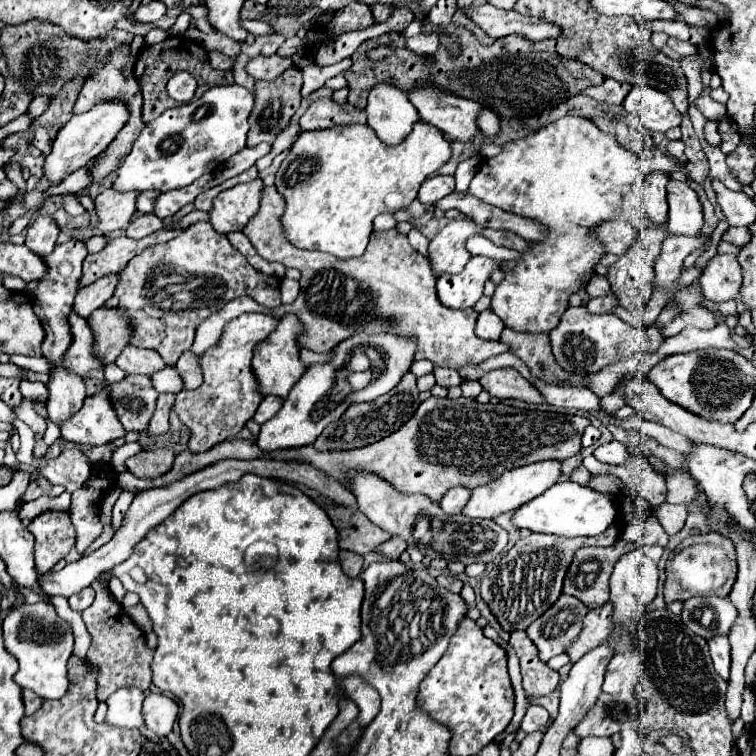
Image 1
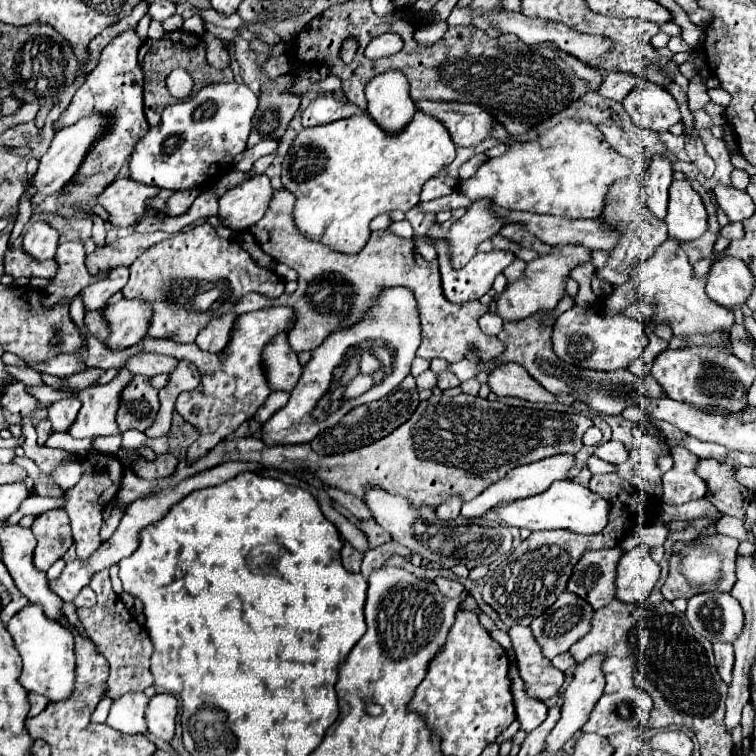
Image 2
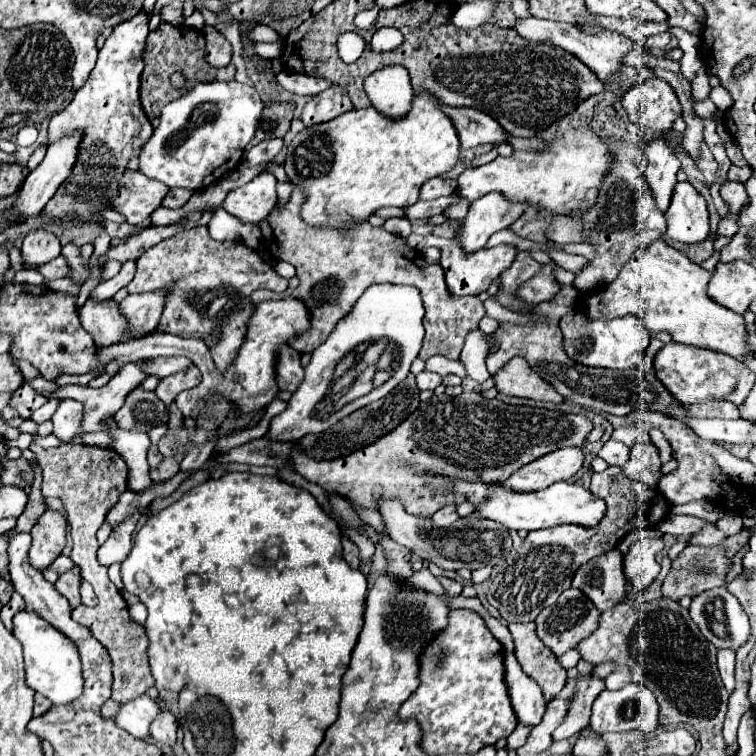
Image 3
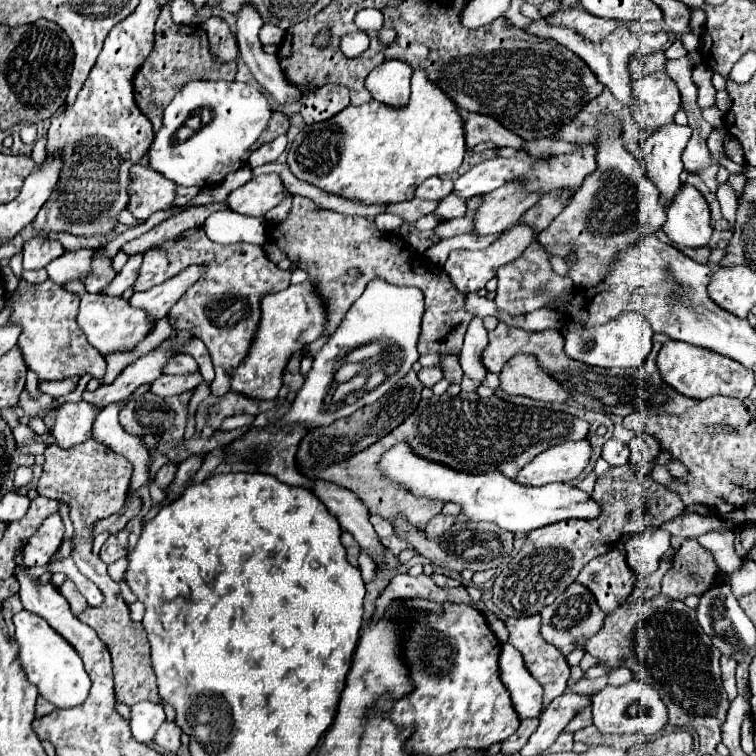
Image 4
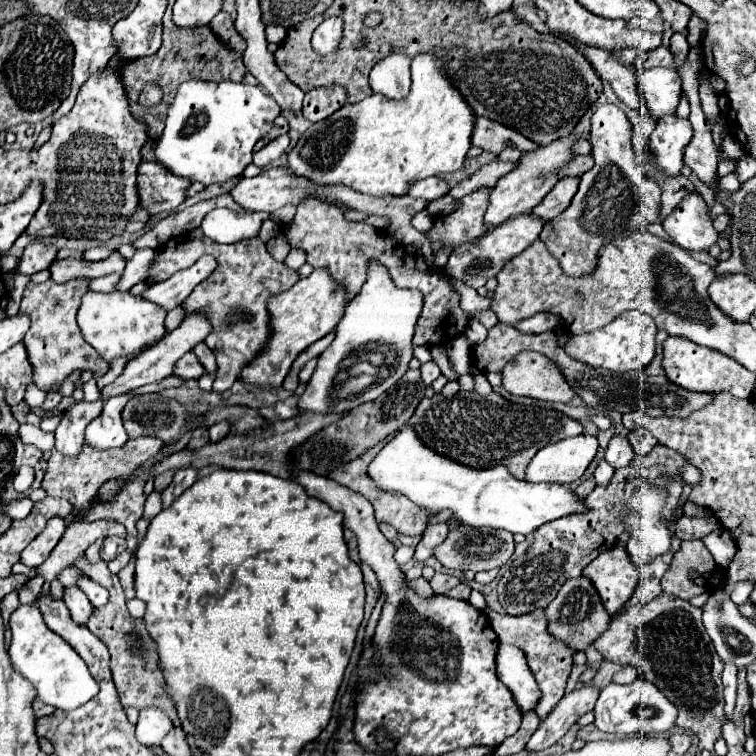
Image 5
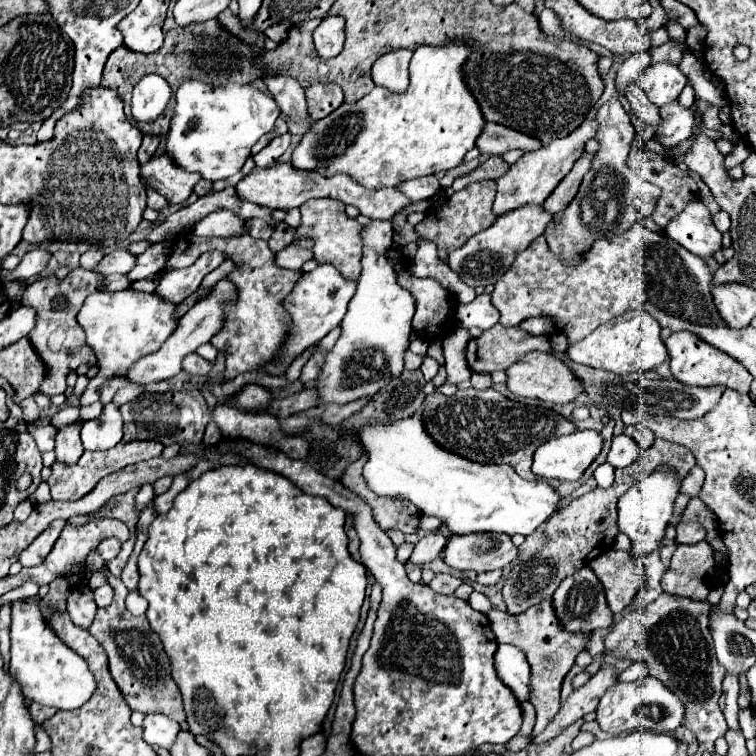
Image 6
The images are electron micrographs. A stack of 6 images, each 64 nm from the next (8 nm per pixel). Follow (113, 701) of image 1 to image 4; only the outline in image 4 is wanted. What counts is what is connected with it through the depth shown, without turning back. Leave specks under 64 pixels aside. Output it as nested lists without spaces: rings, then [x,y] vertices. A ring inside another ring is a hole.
[[[154,702],[132,704],[130,706],[130,718],[128,718],[132,736],[138,742],[152,744],[154,734],[160,728],[160,722],[164,722],[164,718],[166,718],[166,714],[164,714],[160,704],[154,704]]]

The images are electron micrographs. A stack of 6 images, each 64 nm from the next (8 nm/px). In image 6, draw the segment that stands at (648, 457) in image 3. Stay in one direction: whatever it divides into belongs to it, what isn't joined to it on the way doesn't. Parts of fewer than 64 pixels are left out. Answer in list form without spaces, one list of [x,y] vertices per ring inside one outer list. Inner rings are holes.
[[[626,426],[624,434],[630,436],[638,444],[640,450],[648,450],[652,446],[652,442],[654,442],[654,434],[644,426]]]

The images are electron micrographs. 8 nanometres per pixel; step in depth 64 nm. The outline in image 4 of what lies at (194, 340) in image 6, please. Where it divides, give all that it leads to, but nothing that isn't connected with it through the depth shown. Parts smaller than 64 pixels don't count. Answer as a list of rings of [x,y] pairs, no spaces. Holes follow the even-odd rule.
[[[176,332],[174,340],[166,340],[164,344],[160,344],[156,350],[152,350],[150,354],[140,356],[138,360],[134,360],[130,366],[126,366],[120,376],[112,382],[112,384],[102,384],[98,390],[88,392],[84,390],[82,400],[86,400],[88,404],[96,406],[98,410],[104,410],[108,404],[114,402],[124,402],[130,398],[130,394],[144,382],[154,382],[158,376],[162,376],[162,368],[168,362],[168,358],[176,356],[172,352],[174,344],[184,344],[188,342],[192,336],[184,334],[184,332]]]

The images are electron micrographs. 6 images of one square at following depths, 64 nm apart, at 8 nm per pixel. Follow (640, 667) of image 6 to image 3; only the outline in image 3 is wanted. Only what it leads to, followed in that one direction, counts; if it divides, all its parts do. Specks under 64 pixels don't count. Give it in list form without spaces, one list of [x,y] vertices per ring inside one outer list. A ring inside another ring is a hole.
[[[620,670],[612,672],[612,674],[606,678],[606,688],[608,688],[608,690],[618,690],[618,688],[622,688],[622,686],[626,686],[626,684],[628,684],[628,674],[624,674],[624,672],[620,672]]]

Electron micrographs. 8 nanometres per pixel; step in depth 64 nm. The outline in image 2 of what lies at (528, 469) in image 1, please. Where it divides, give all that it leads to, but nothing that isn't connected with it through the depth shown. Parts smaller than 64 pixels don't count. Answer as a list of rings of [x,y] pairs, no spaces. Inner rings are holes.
[[[558,454],[558,456],[544,458],[544,460],[526,464],[526,466],[518,466],[518,468],[510,470],[502,480],[494,482],[494,484],[488,486],[484,492],[480,492],[474,500],[464,502],[464,506],[462,506],[462,516],[466,516],[466,518],[480,518],[480,516],[488,514],[490,510],[494,510],[496,506],[500,506],[500,504],[504,504],[504,502],[514,502],[514,500],[522,500],[522,498],[536,496],[536,494],[548,490],[552,482],[564,480],[564,478],[568,476],[568,470],[570,470],[572,466],[574,466],[574,456],[572,456],[572,454]]]

